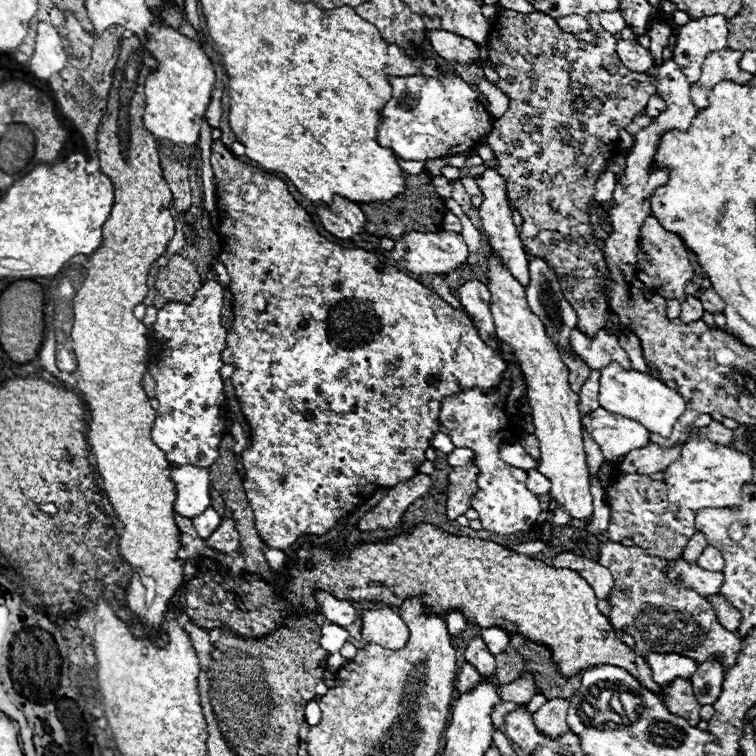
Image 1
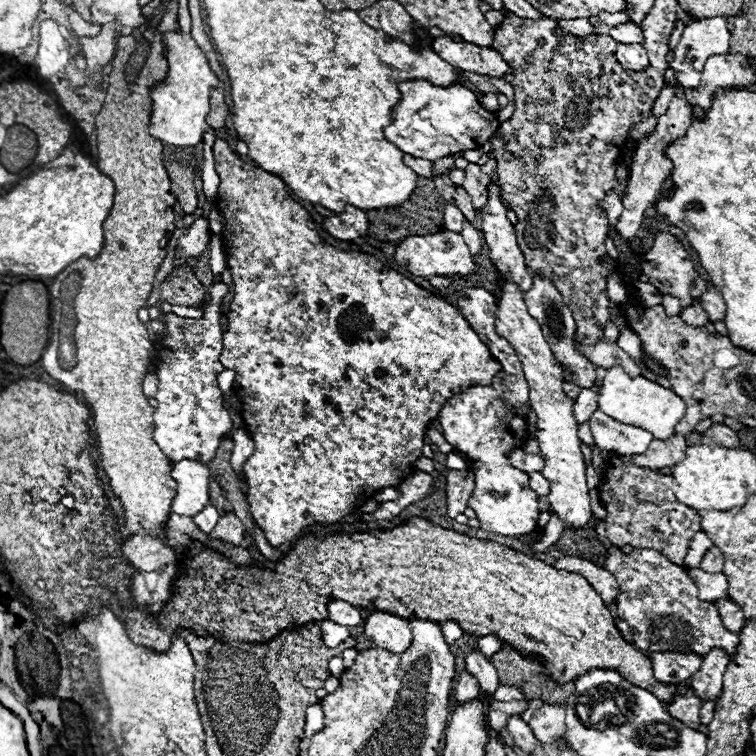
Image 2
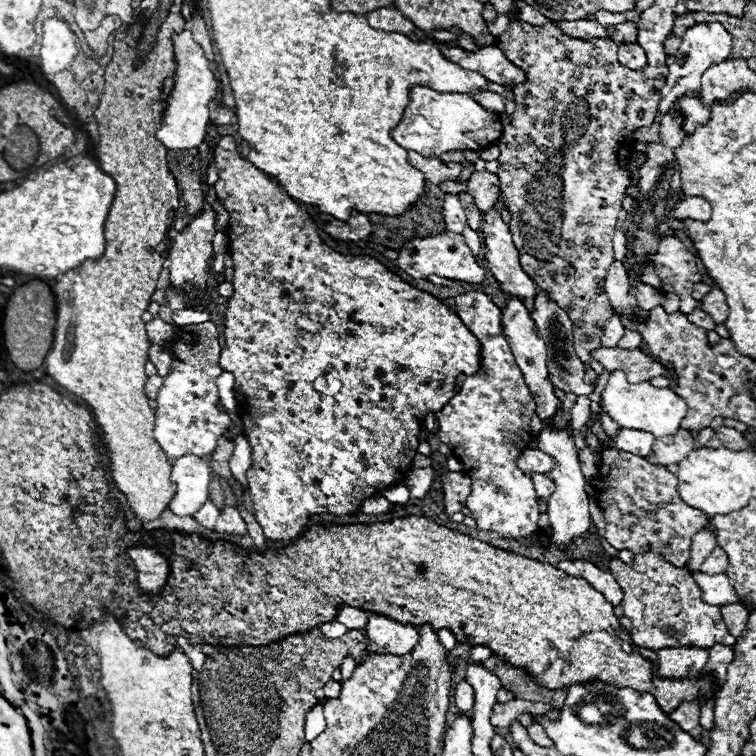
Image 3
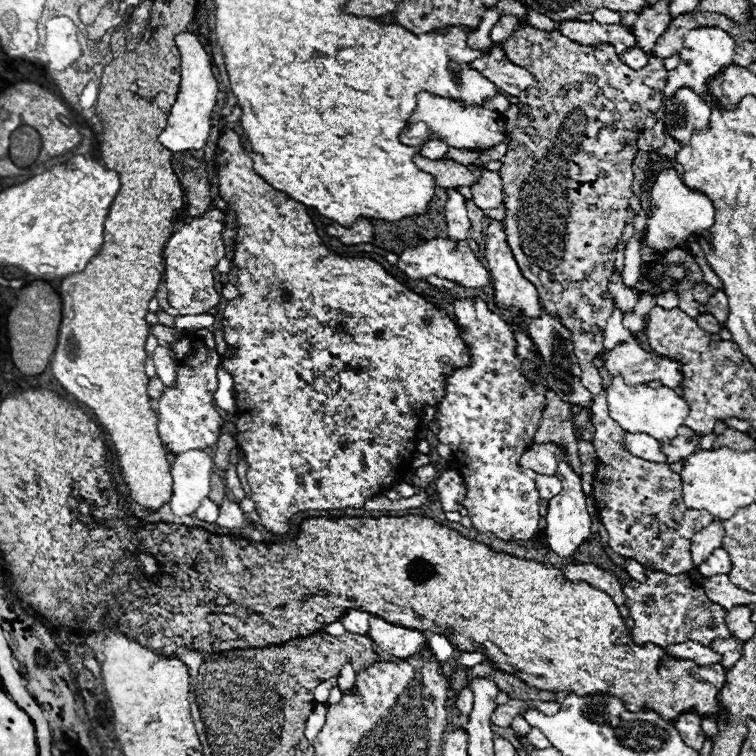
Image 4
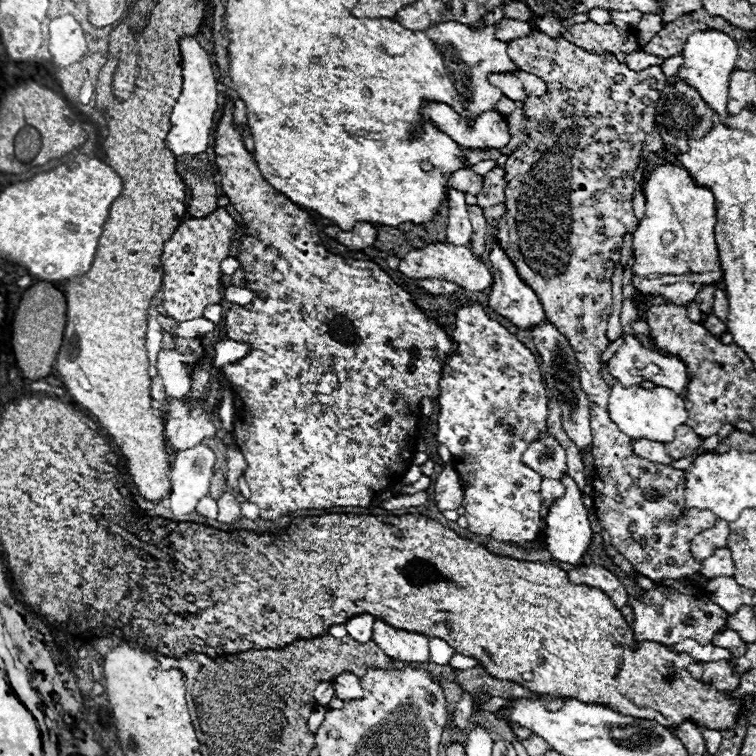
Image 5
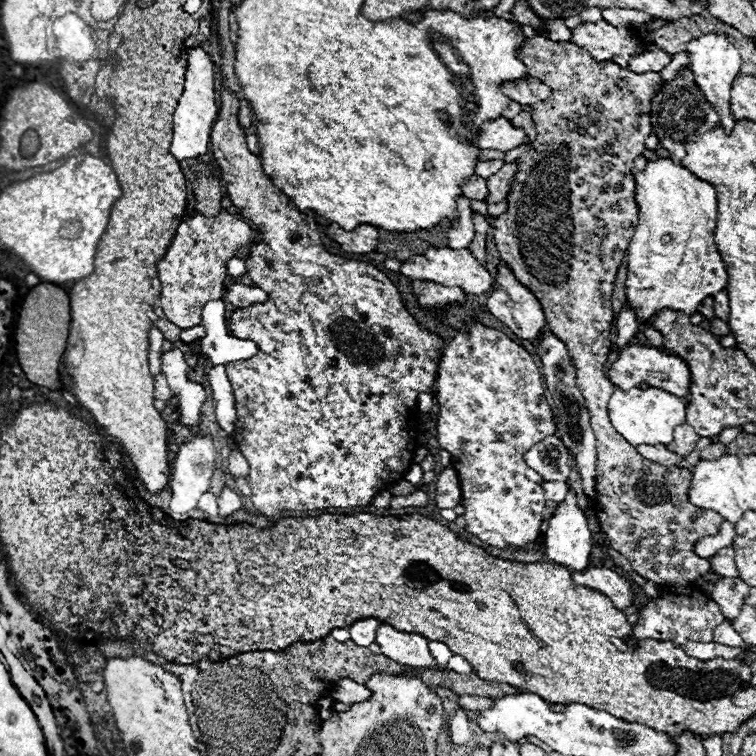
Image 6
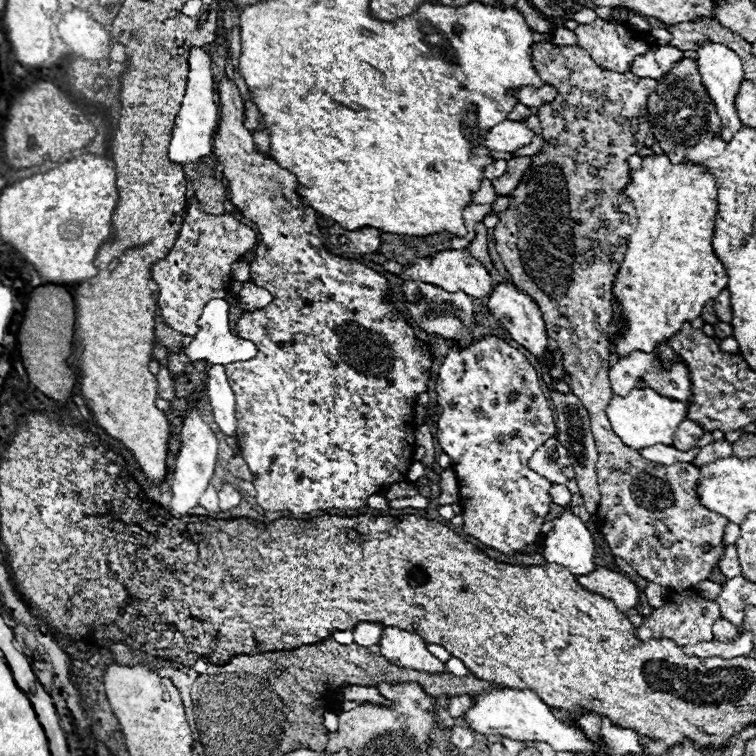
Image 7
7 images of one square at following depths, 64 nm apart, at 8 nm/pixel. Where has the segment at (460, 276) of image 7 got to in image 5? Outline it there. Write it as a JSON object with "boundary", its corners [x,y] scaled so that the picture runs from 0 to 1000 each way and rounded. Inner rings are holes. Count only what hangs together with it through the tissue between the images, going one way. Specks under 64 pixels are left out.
{"boundary":[[[571,320],[561,328],[553,331],[542,331],[542,336],[537,336],[529,344],[526,357],[540,365],[540,368],[579,368],[579,370],[593,370],[606,376],[614,384],[622,386],[638,386],[640,381],[651,378],[651,362],[643,354],[640,347],[635,347],[632,339],[627,339],[627,333],[622,331],[622,325],[598,325],[598,323],[585,323],[585,320]]]}

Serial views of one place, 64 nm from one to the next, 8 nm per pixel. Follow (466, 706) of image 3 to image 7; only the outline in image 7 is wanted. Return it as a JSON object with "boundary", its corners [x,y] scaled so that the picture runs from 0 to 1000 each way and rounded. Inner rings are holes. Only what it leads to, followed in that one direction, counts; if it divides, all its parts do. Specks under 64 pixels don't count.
{"boundary":[[[601,958],[598,960],[598,974],[595,974],[595,981],[601,987],[606,987],[608,992],[616,992],[627,984],[627,968],[611,958]]]}

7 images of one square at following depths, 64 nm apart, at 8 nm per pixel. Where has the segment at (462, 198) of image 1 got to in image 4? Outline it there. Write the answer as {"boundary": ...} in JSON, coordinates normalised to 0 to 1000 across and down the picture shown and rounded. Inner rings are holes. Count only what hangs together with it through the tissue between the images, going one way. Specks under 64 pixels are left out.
{"boundary":[[[616,265],[616,278],[619,278],[619,286],[622,286],[622,310],[624,310],[624,315],[632,320],[632,323],[638,323],[638,310],[640,310],[640,291],[643,291],[643,286],[640,286],[640,280],[624,267],[624,265]]]}

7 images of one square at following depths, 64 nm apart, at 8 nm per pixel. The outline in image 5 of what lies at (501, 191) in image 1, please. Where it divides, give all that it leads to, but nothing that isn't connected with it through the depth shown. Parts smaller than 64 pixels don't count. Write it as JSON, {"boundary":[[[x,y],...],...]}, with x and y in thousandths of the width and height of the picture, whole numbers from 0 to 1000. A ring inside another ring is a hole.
{"boundary":[[[653,320],[653,328],[648,331],[648,349],[651,349],[651,365],[653,365],[653,376],[651,376],[651,389],[648,389],[648,407],[656,410],[659,415],[669,418],[680,431],[690,434],[690,437],[701,437],[709,429],[714,429],[720,423],[720,410],[717,402],[709,392],[709,386],[685,365],[685,360],[680,357],[677,344],[669,339],[669,333],[664,331],[661,320]]]}

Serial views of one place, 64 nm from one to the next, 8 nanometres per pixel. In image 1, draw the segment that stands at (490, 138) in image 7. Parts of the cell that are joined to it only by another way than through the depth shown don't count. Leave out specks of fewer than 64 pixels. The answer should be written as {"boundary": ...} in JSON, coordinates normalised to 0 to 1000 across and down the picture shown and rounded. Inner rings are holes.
{"boundary":[[[603,98],[585,101],[513,101],[519,130],[505,143],[497,185],[503,193],[521,198],[532,212],[569,212],[614,204],[640,183],[653,164],[630,119]]]}

